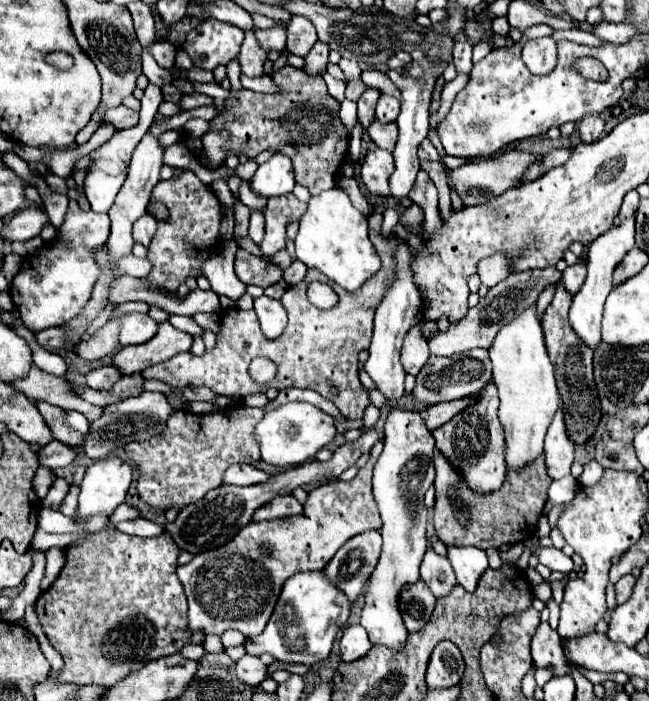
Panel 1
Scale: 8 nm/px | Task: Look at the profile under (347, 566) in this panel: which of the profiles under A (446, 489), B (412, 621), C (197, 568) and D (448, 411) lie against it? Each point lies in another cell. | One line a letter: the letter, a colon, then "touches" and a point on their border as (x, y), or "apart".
A: apart
B: apart
C: touches (345, 542)
D: apart

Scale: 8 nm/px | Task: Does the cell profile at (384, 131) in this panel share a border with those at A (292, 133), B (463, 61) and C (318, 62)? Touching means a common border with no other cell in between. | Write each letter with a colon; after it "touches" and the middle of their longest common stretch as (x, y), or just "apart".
A: apart
B: apart
C: apart

